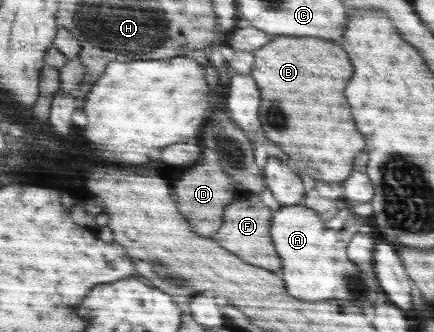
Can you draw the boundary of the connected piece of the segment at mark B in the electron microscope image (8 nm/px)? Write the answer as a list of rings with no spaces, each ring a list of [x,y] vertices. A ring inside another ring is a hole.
[[[290,35],[276,36],[268,46],[262,46],[252,51],[254,55],[254,66],[251,69],[251,76],[260,86],[260,124],[264,134],[280,144],[280,148],[296,160],[298,168],[306,170],[310,176],[320,180],[319,185],[333,182],[344,182],[352,172],[352,162],[356,154],[364,150],[364,138],[354,126],[354,120],[350,116],[350,108],[346,104],[346,98],[342,90],[346,88],[350,76],[354,74],[354,68],[348,60],[348,54],[322,38],[292,38]]]

